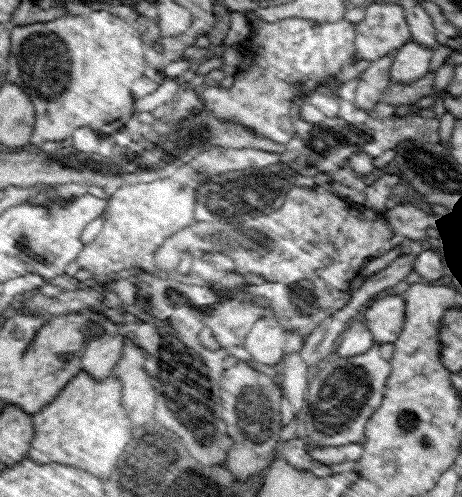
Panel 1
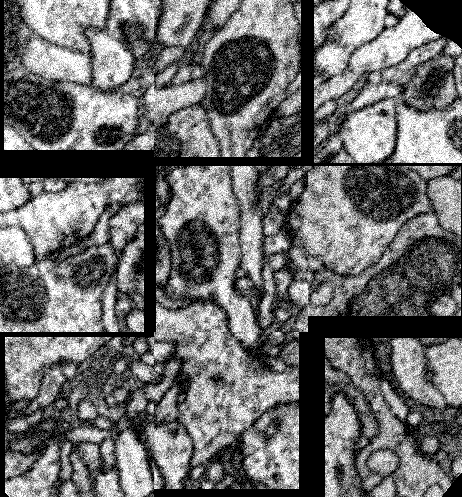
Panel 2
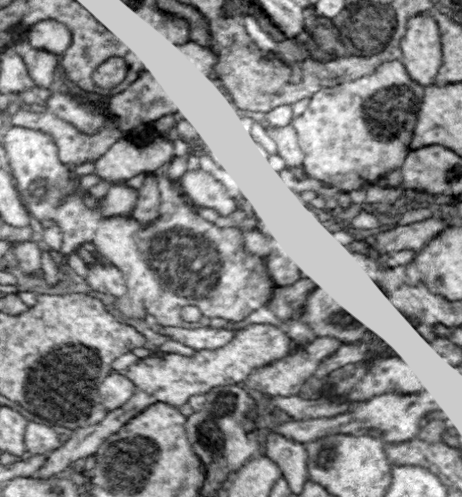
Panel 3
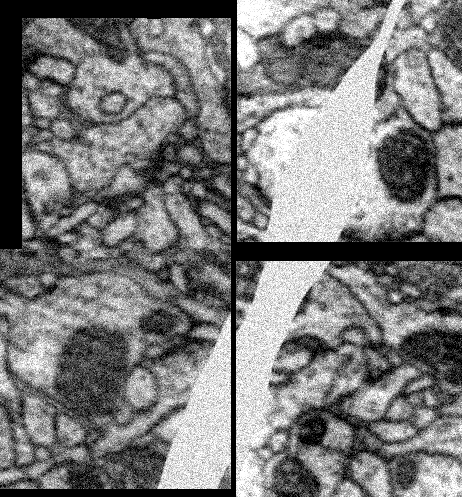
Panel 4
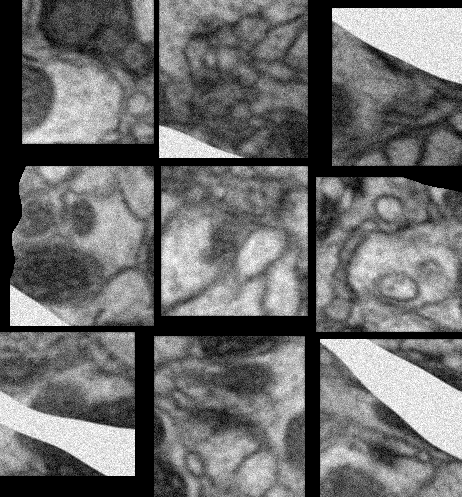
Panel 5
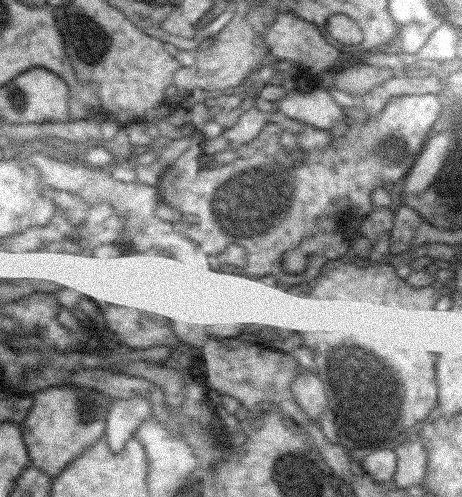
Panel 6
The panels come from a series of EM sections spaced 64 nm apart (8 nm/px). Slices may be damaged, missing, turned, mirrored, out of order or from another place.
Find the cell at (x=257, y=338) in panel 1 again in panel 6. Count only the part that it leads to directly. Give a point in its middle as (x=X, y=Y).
(x=308, y=391)

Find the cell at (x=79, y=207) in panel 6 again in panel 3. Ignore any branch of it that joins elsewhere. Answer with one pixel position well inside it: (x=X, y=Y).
(x=404, y=258)

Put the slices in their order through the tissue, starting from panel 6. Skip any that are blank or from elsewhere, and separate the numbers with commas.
6, 3, 4, 2, 5, 1

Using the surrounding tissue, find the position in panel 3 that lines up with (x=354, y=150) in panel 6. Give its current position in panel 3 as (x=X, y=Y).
(x=82, y=197)

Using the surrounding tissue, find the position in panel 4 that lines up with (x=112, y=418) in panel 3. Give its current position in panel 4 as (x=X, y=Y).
(x=137, y=416)

